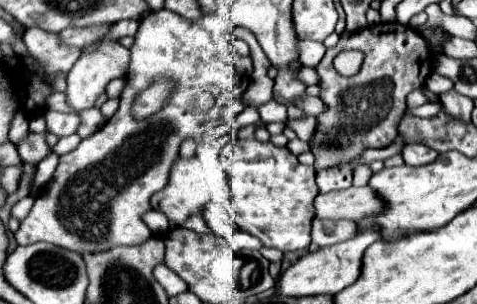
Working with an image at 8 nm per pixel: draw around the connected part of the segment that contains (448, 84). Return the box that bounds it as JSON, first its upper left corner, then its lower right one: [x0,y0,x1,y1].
[426,73,454,93]

